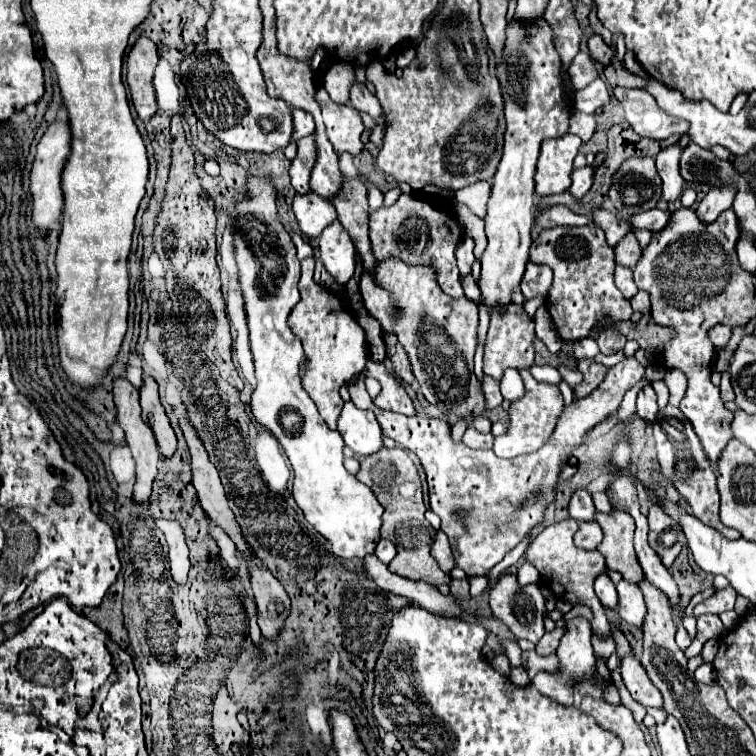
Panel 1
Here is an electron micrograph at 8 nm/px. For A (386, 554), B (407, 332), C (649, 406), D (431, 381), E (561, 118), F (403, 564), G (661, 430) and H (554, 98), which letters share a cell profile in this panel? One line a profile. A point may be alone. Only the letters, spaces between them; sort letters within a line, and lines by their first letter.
A
B D
C
E H
F
G

